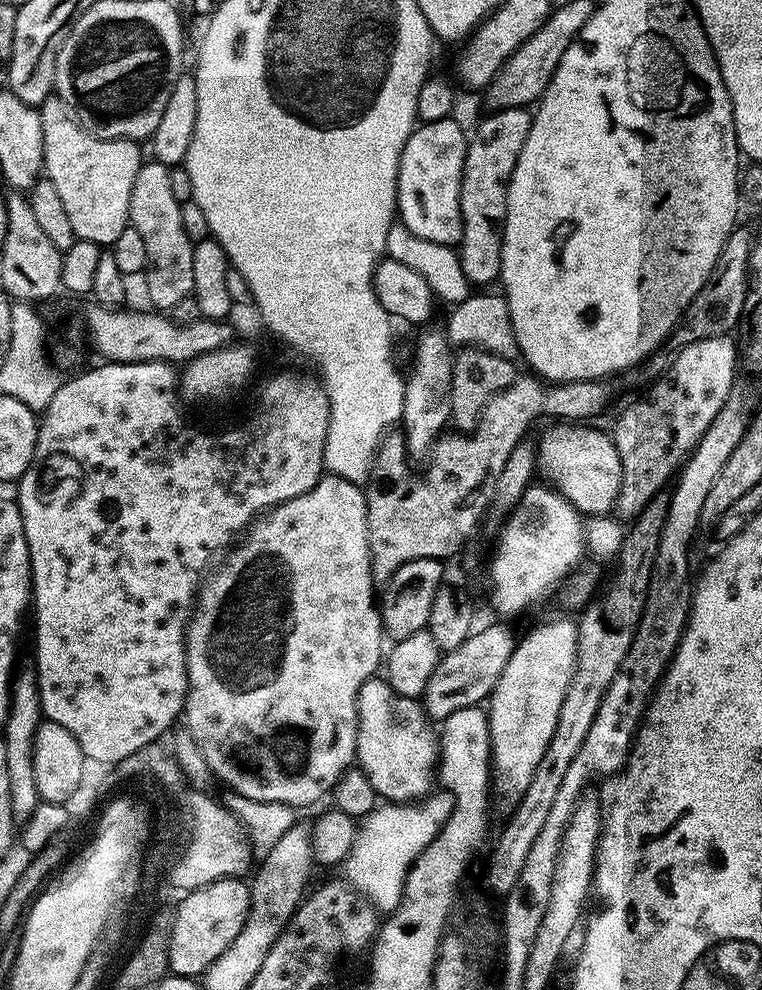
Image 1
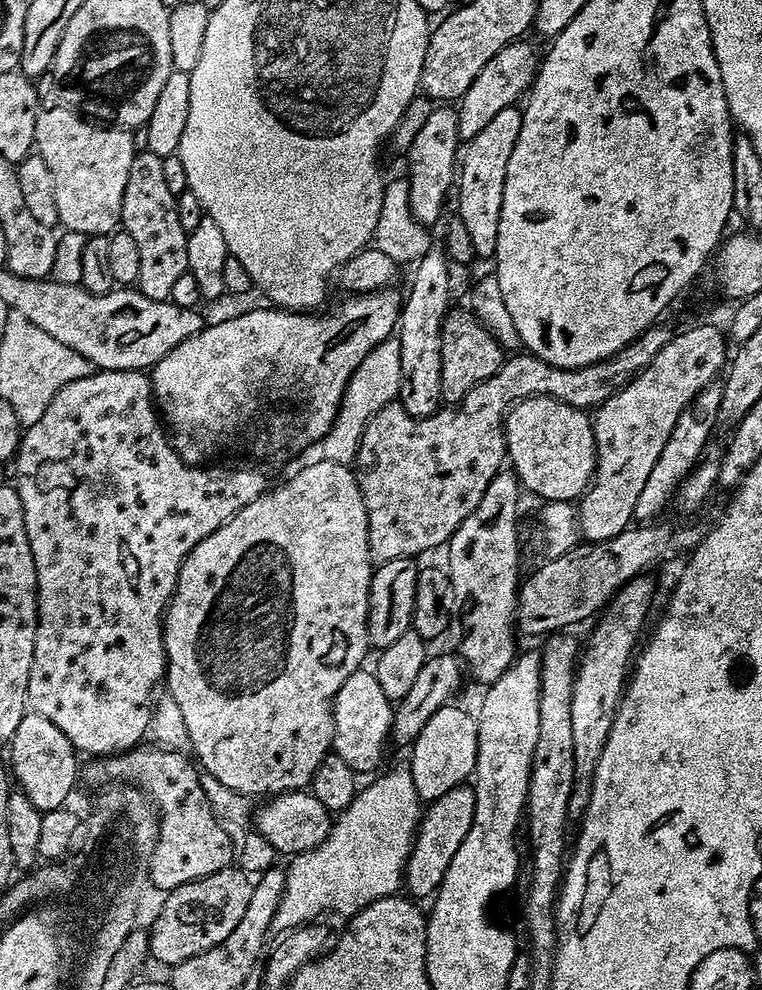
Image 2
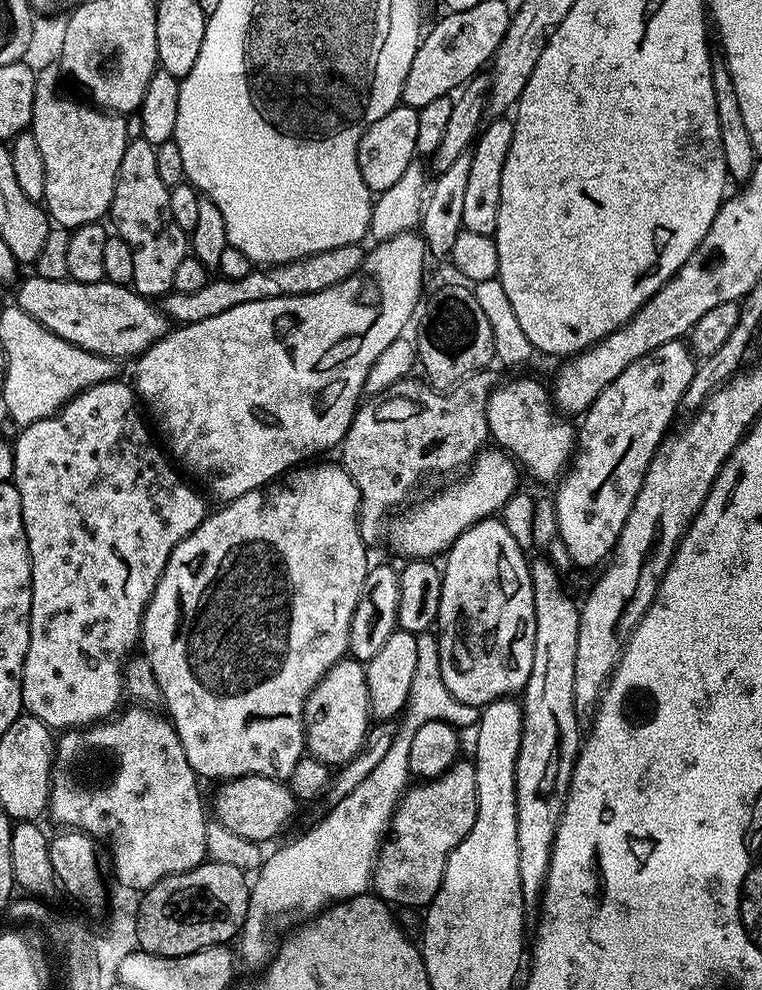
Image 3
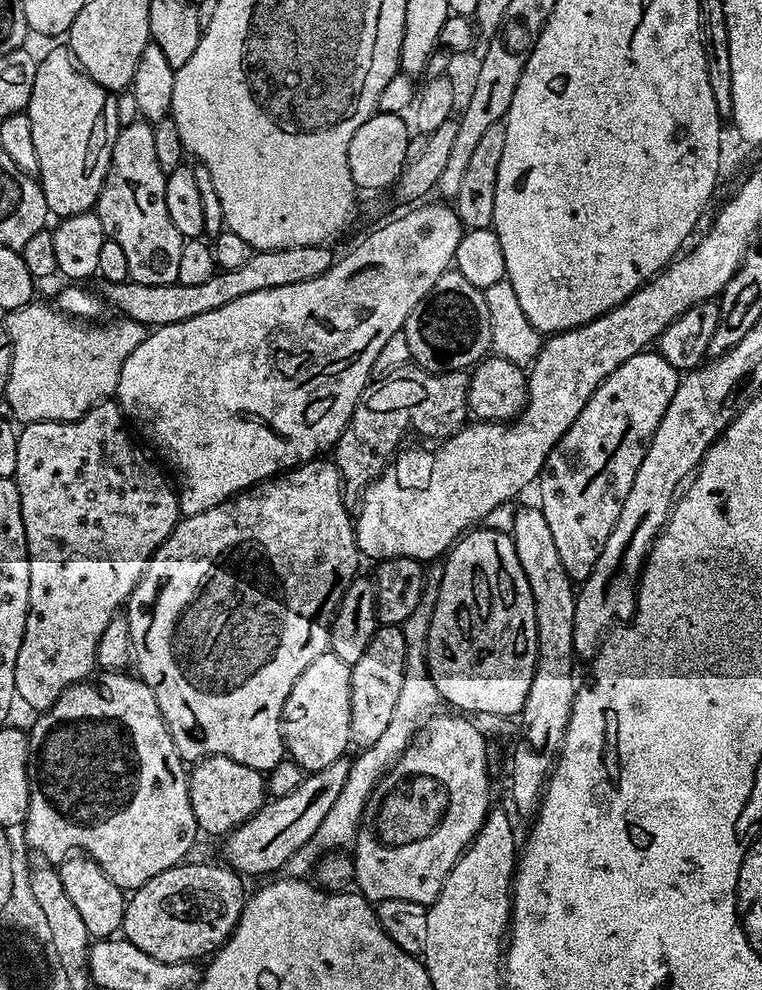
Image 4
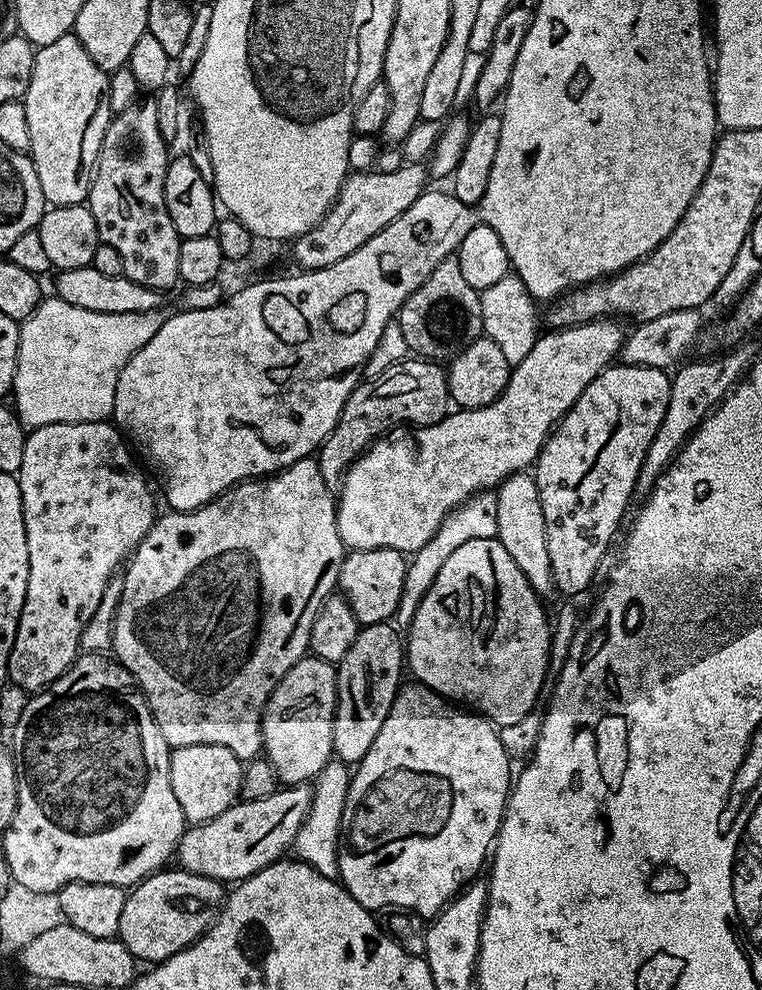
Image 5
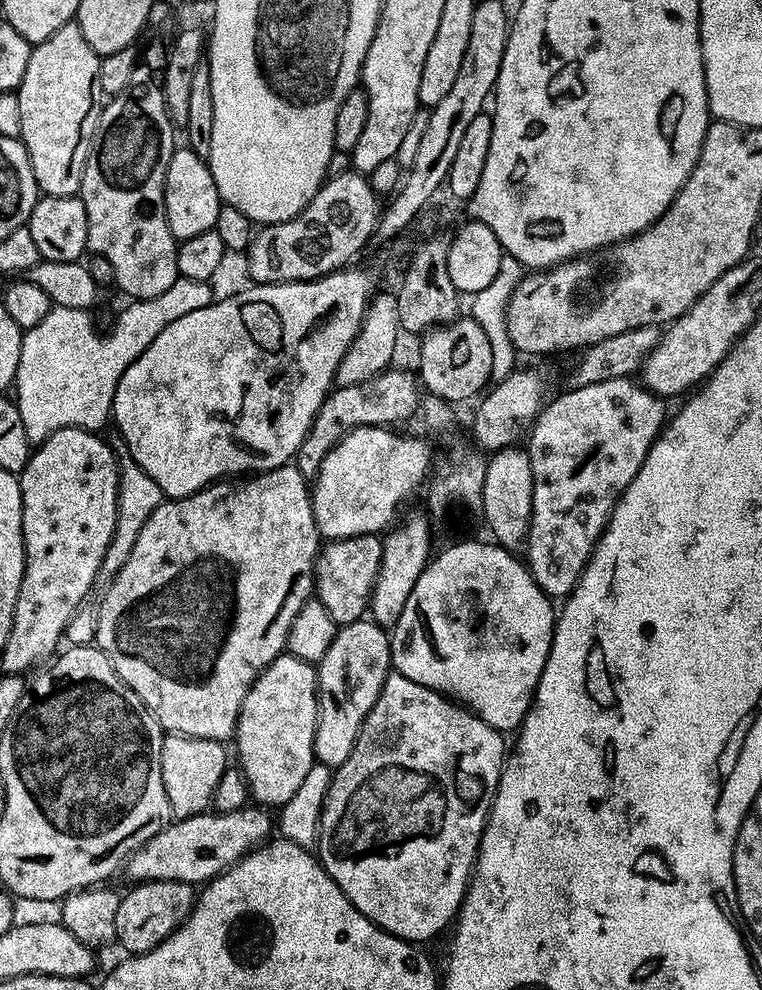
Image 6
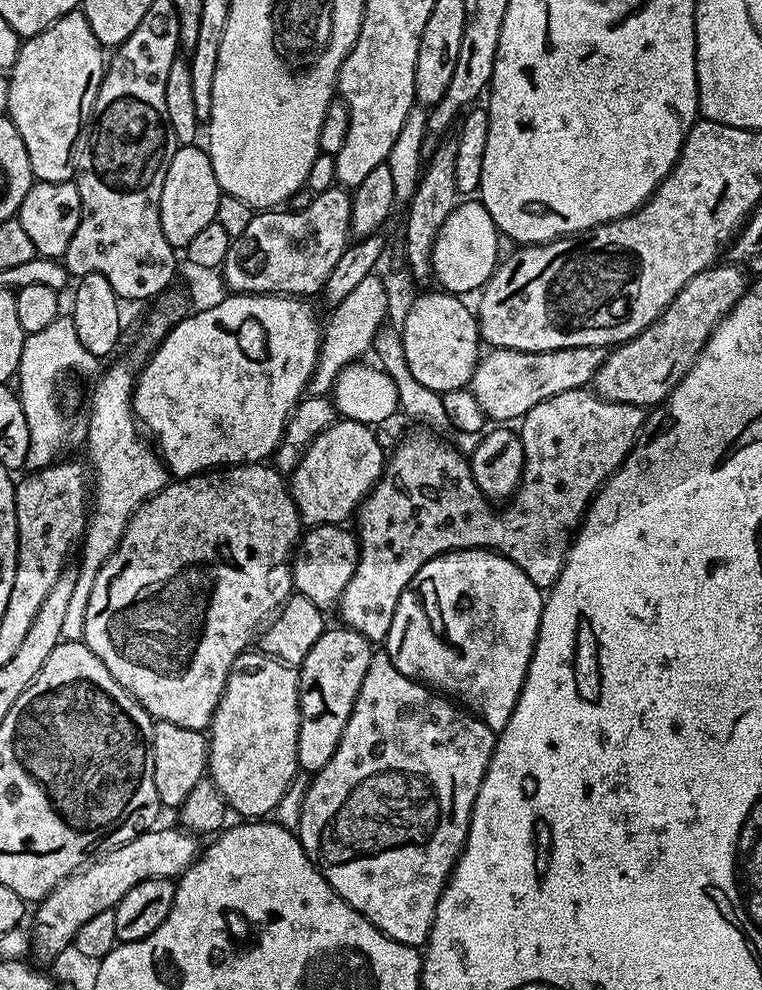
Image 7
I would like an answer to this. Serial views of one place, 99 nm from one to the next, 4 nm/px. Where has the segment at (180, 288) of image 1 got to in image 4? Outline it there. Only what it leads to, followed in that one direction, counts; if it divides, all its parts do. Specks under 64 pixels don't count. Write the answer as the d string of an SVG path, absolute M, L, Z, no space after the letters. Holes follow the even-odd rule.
M136 118L133 124L125 123L116 136L110 158L108 173L100 196L96 199L95 214L102 222L105 237L122 246L129 266L128 280L142 282L146 286L174 284L178 278L178 262L182 255L185 236L178 234L174 222L170 222L170 210L166 210L166 175L158 166L154 151L153 125L143 118Z

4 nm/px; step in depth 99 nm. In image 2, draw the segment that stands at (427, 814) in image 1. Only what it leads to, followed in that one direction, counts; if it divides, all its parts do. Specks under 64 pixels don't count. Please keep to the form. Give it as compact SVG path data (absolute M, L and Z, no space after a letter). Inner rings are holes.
M411 767L392 768L389 772L383 772L375 777L377 780L369 788L361 787L357 791L348 808L335 817L328 836L317 848L291 857L292 865L287 865L284 874L284 893L272 919L273 933L291 932L294 928L301 928L303 924L319 921L323 912L337 912L343 918L351 918L370 906L370 902L395 896L401 891L404 867L412 853L412 841L416 839L420 827L421 793L412 785Z

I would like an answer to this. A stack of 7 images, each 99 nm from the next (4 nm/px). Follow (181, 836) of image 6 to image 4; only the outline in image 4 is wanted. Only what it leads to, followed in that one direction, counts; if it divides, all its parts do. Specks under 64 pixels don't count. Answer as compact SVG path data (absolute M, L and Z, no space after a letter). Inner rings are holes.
M341 758L330 762L330 766L326 766L322 770L305 775L300 785L285 797L269 799L258 811L250 818L246 818L246 822L239 824L233 832L223 837L224 844L223 863L232 871L240 873L241 877L248 876L264 876L276 874L279 868L283 869L287 865L288 860L302 846L306 846L310 842L310 838L318 830L318 826L322 826L322 818L326 818L326 814L330 810L330 806L334 806L335 800L338 798L342 786L346 786L346 774L350 774L350 766L352 760Z

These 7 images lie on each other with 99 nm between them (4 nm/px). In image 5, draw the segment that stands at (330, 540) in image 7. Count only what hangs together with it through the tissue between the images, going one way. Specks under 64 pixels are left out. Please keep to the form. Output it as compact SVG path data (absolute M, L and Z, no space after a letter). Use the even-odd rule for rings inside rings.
M389 548L349 551L345 555L344 564L340 568L338 588L345 602L350 606L350 610L354 610L357 625L382 624L395 617L402 598L408 566L409 561L405 553Z

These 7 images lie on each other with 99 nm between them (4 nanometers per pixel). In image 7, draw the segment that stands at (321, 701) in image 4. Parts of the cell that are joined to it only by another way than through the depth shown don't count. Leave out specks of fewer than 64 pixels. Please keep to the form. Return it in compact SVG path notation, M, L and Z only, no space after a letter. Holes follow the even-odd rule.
M249 650L234 662L222 698L212 715L208 746L207 775L216 785L224 803L240 818L264 818L276 807L295 778L298 762L300 725L300 678L295 667L283 664L275 655Z

